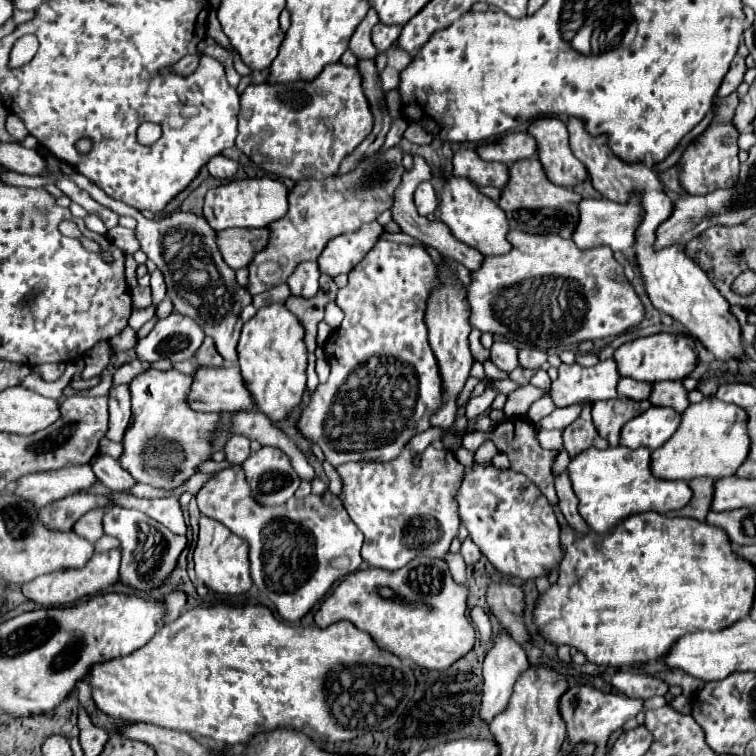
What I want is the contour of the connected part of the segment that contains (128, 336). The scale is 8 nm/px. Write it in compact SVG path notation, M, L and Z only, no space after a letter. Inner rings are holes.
M126 326L126 328L124 328L118 336L114 336L108 344L110 344L110 348L112 348L114 352L122 352L122 350L130 350L130 348L134 348L136 342L138 342L138 334L136 334L136 330L130 328L130 326Z

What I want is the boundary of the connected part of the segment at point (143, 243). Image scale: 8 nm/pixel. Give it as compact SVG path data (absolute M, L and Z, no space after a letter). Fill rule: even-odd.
M138 212L136 220L138 220L136 238L140 242L140 250L164 272L168 296L174 302L174 310L182 316L192 318L202 328L202 332L214 340L218 352L222 354L222 358L226 362L236 362L238 360L236 344L238 344L240 328L242 328L240 312L244 306L248 306L252 302L252 296L236 282L234 270L230 270L226 266L226 262L222 260L218 246L216 246L216 232L206 224L206 220L202 216L196 216L192 212L174 212L160 220L148 220Z

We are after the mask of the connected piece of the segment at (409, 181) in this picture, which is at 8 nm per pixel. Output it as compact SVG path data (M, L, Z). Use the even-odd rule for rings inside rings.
M414 156L414 168L412 168L412 170L408 170L408 172L402 176L402 182L400 182L400 186L398 186L398 192L396 192L396 196L394 196L394 206L392 206L394 222L398 222L398 224L400 224L402 232L406 232L406 234L410 234L410 236L414 236L414 238L422 240L424 244L428 244L428 246L436 248L442 256L450 256L450 258L458 260L460 264L464 264L464 266L472 272L474 268L478 268L478 264L482 264L482 254L480 254L476 248L470 248L470 246L466 246L466 244L458 242L456 238L452 238L450 230L448 230L448 228L446 228L440 220L422 218L422 216L416 212L416 208L414 208L412 194L414 194L416 186L418 186L420 182L430 180L430 178L432 178L432 174L430 174L430 168L428 168L428 164L424 162L424 158Z

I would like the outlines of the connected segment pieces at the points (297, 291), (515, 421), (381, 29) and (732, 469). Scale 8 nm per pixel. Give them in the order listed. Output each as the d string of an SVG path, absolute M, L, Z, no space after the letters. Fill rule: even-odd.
M316 260L300 262L292 272L288 286L294 296L314 296L314 292L318 292L318 278L320 278L320 266Z
M514 416L514 418L506 418L502 424L498 424L494 428L492 434L480 434L480 432L472 432L468 434L462 444L464 448L476 452L478 446L486 440L486 438L492 438L496 448L500 452L504 452L508 458L510 458L510 468L514 468L516 472L522 472L526 476L530 476L530 480L534 480L534 484L538 484L540 492L550 500L550 504L558 504L558 498L556 498L556 490L554 490L554 476L550 472L550 466L552 466L552 460L556 458L556 450L544 450L542 446L538 446L538 440L536 440L536 428L532 422L528 422L526 418L520 418L520 416Z
M378 22L372 30L372 42L374 42L376 50L386 52L396 42L400 32L402 32L402 28L398 28L398 26L386 26L386 24Z
M714 396L688 406L682 414L682 424L676 434L652 452L654 476L664 480L694 480L700 476L718 480L734 476L750 452L750 436L746 424L748 414L740 406L726 404Z

